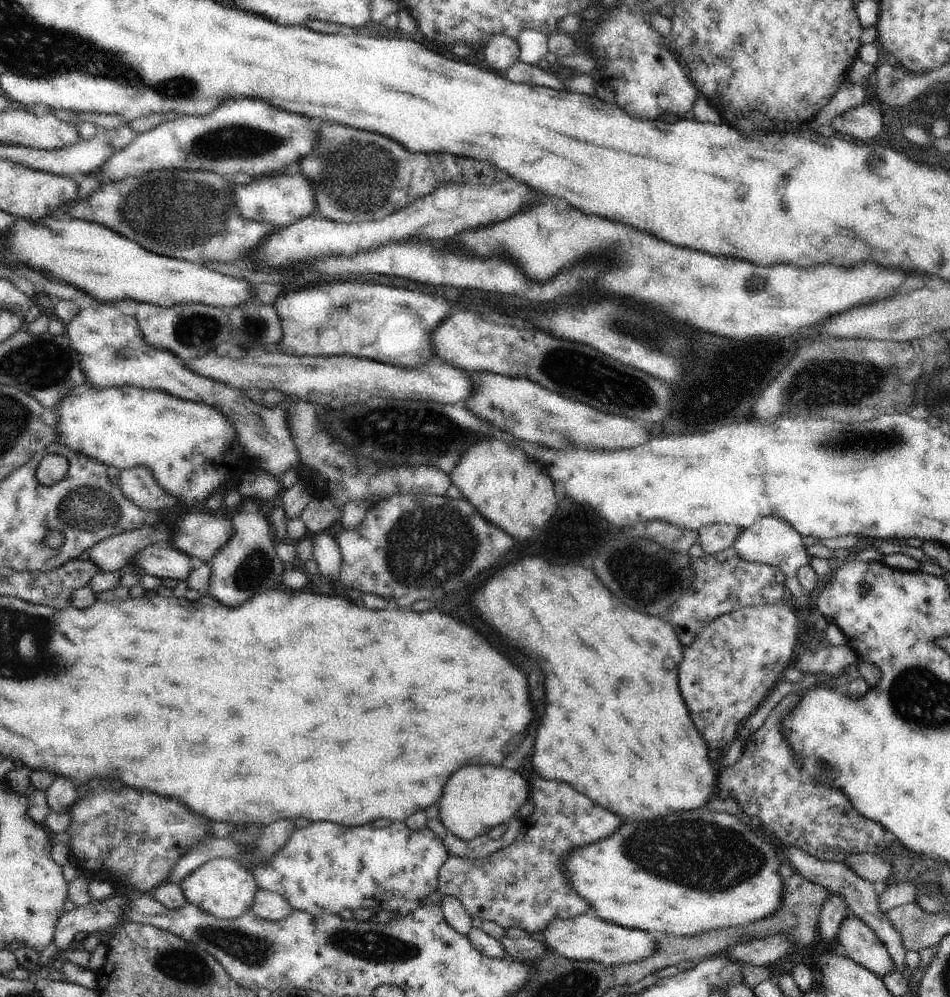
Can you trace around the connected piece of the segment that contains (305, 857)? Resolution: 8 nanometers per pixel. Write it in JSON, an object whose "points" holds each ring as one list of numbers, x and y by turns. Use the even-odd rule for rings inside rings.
{"points":[[376,820,364,826,346,828,334,822,314,822,306,828,298,828,286,846,270,856,266,862,250,864,240,862,256,880,260,890,280,894,293,910,304,911,314,916,337,915,344,910,380,910,394,912,401,918,410,915,438,888,438,876,442,864,448,860,448,853,443,839,436,836,427,826,422,830,412,831,404,822]]}

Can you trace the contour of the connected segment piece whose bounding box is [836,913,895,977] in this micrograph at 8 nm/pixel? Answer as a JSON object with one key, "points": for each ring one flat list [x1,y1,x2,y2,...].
{"points":[[849,913,842,920,836,939,845,956,870,972,884,977,895,971,894,961,886,944,874,934,871,926,860,920,858,916]]}

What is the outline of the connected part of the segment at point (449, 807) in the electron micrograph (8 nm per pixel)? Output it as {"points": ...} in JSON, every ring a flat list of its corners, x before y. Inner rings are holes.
{"points":[[466,766,450,776,440,800,439,819,446,828,462,840,488,835,490,830,506,824,530,807,531,786,518,772,500,766]]}

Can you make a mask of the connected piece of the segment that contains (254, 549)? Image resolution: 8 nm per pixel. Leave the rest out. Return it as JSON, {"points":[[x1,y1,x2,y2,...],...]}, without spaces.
{"points":[[250,497,244,499,240,506,230,513,229,519,234,532,230,540,217,551,212,562,209,562,212,566,212,578,208,595,216,598,220,604,226,604,228,608,238,608,252,596,276,586,280,570,286,571,286,563,276,554,273,526,263,515,259,500]]}

